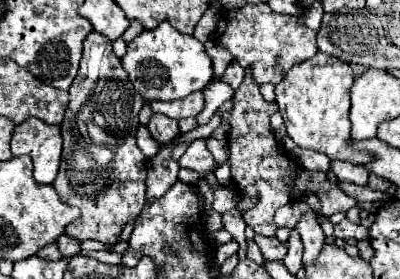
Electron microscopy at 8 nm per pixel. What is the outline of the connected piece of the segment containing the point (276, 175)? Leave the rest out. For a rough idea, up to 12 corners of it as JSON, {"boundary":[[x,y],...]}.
{"boundary":[[246,71],[234,93],[228,163],[256,205],[248,227],[274,237],[274,213],[318,195],[322,215],[356,205],[326,173],[290,159]]}

